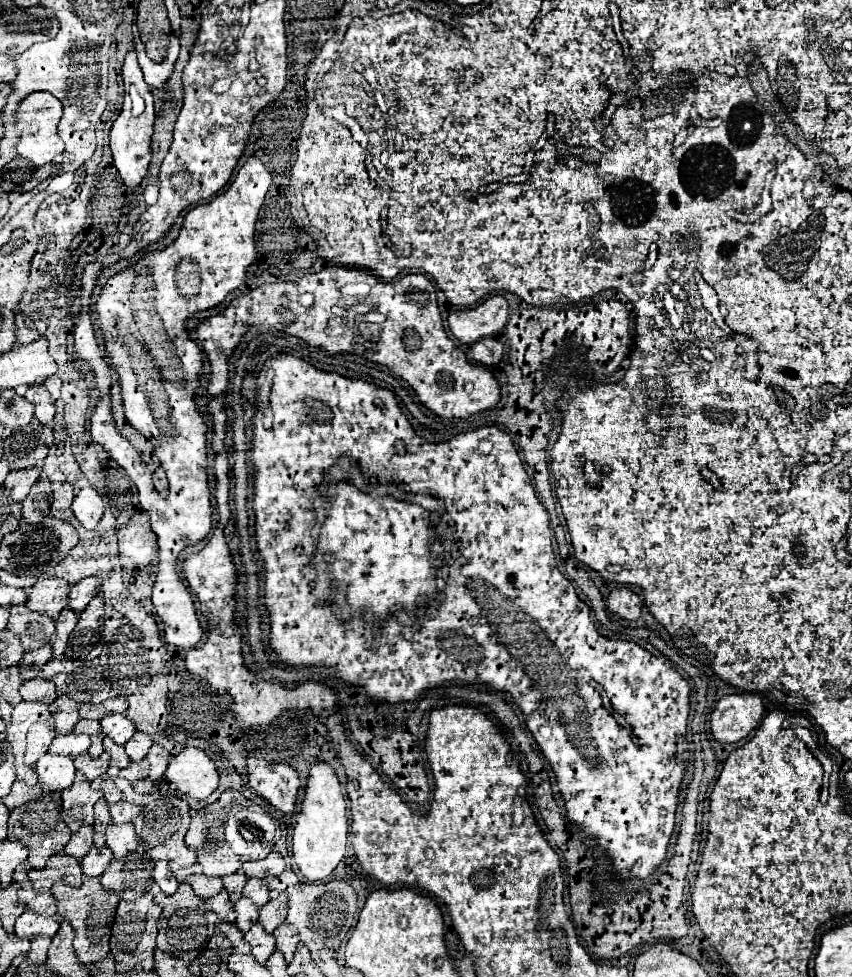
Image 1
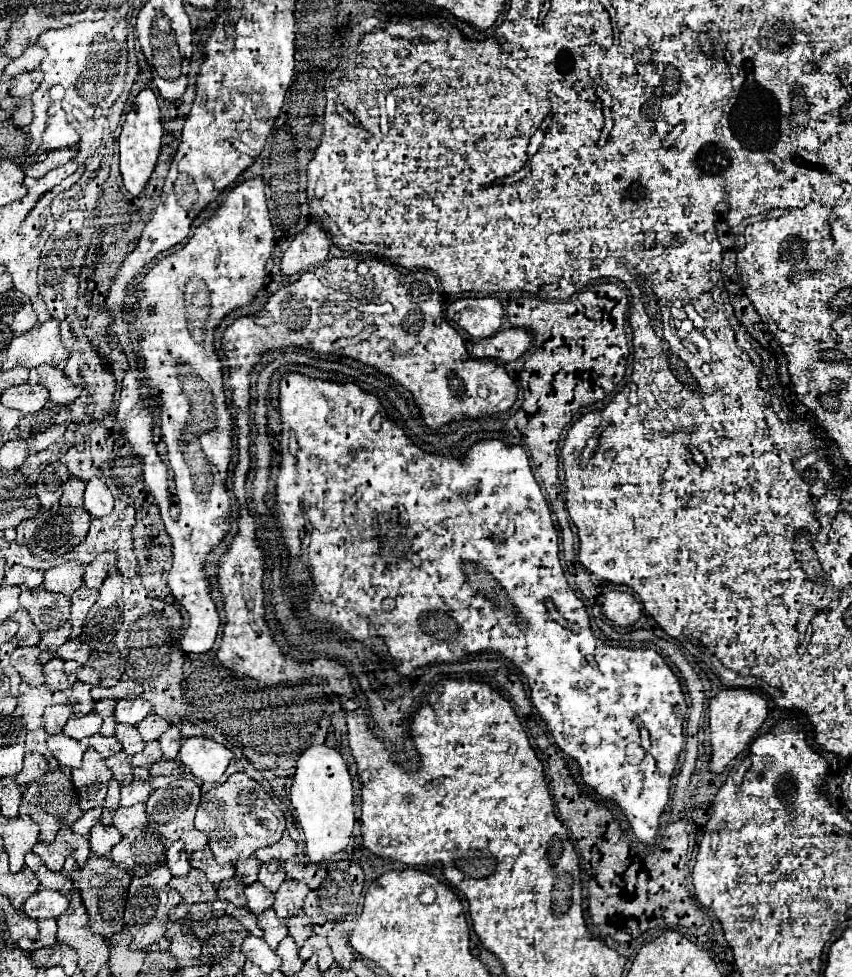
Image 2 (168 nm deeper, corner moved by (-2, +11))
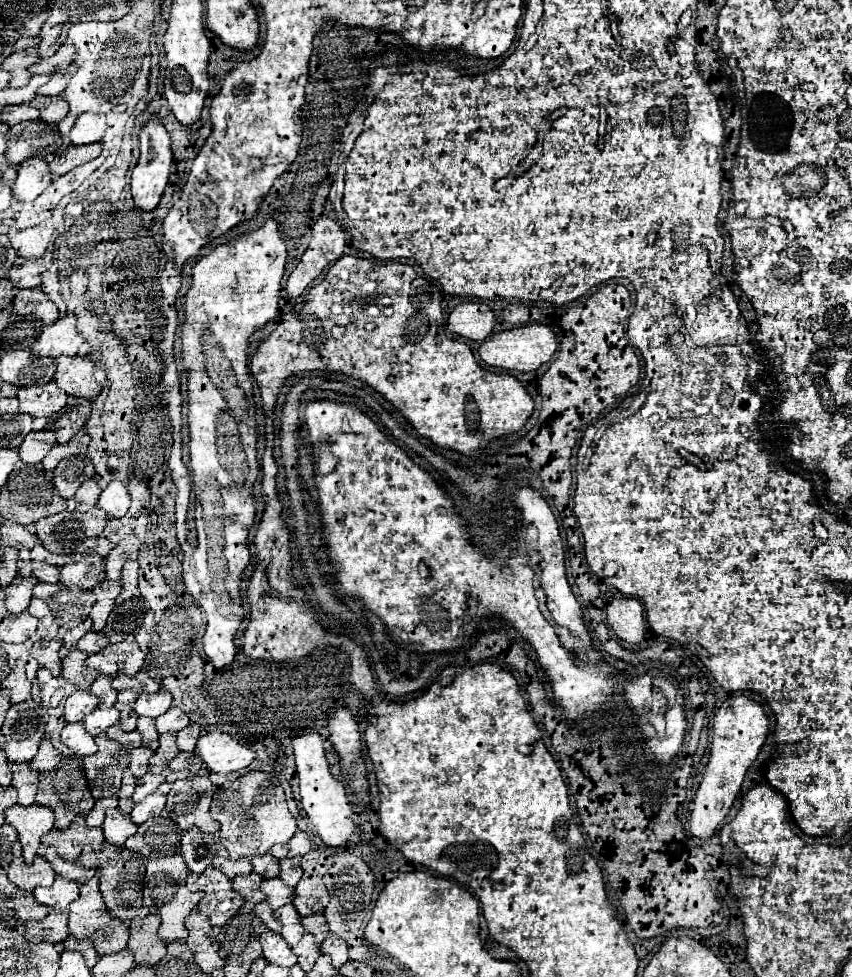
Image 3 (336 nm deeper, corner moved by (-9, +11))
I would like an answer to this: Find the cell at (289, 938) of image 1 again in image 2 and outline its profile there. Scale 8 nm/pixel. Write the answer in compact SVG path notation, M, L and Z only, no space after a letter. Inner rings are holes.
M294 916L294 918L288 918L288 930L290 930L290 934L294 936L296 944L302 946L304 940L310 936L310 924L308 924L308 918L306 918L306 916Z

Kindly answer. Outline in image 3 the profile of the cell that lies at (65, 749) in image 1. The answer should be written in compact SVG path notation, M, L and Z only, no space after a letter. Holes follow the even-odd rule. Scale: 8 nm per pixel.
M97 708L83 720L83 726L91 736L97 736L105 732L109 726L117 724L117 720L119 720L119 712L115 708L107 708L107 710Z

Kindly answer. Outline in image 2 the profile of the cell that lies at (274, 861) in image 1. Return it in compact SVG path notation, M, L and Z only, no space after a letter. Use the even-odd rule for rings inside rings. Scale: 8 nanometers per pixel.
M284 836L280 842L256 850L254 856L256 856L260 862L270 862L270 860L286 862L286 860L290 860L294 854L296 854L296 842L294 842L290 836Z

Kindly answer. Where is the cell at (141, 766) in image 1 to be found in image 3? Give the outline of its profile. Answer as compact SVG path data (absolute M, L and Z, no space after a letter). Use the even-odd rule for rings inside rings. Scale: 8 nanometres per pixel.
M163 734L159 736L159 748L155 750L155 754L149 760L149 766L167 766L171 758L175 758L179 754L177 744L175 744L175 734Z

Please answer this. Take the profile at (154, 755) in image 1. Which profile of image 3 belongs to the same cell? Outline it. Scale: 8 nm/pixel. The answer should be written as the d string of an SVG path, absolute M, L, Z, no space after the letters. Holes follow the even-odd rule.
M189 724L183 730L179 730L177 732L177 746L179 746L179 750L181 752L193 752L199 734L201 734L199 724Z

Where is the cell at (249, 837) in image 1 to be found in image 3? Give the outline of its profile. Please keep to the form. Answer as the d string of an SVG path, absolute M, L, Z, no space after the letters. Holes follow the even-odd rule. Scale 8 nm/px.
M247 772L233 782L221 784L213 794L211 818L221 824L219 836L233 860L267 854L271 846L287 842L297 828L279 780L267 772Z

